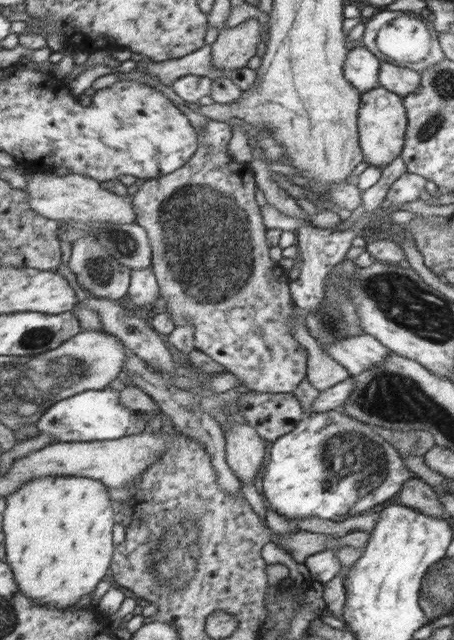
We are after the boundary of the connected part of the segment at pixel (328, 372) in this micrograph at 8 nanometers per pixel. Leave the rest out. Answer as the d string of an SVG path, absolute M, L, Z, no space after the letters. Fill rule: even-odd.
M294 319L291 326L293 327L291 335L307 350L306 377L312 388L322 392L350 377L348 371L340 363L332 360L318 346L315 338L307 333L302 322Z

